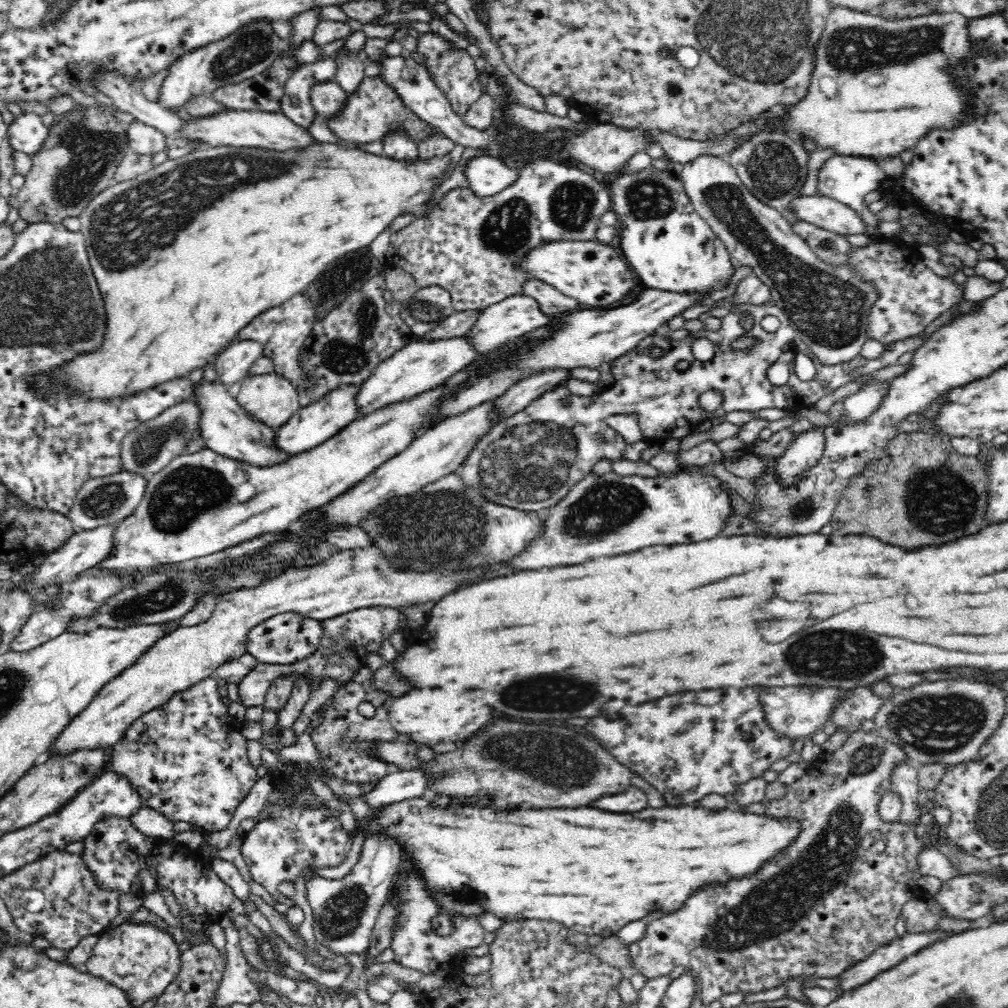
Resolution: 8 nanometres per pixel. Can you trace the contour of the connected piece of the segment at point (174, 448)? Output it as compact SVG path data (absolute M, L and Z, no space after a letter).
M184 400L178 405L167 408L156 418L140 422L134 430L124 436L120 444L120 456L124 472L150 477L158 474L178 455L186 454L185 444L196 438L199 430L200 409L192 400Z

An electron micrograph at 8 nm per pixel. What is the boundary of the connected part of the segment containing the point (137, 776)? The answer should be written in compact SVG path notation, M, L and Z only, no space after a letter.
M214 675L206 677L203 681L197 682L194 686L190 686L189 689L174 695L158 708L152 709L150 712L140 716L140 718L133 720L132 724L125 730L124 736L113 745L110 754L111 765L109 767L112 767L112 770L116 771L119 775L128 777L128 781L136 788L136 793L140 795L140 801L142 801L144 808L152 808L158 811L159 814L162 814L170 822L177 823L182 821L190 823L190 825L198 826L206 834L216 832L217 830L224 830L230 824L240 802L250 794L250 789L259 779L256 775L256 769L252 767L248 755L246 755L246 742L248 742L248 739L238 734L234 726L236 726L234 724L234 717L228 713L228 706L224 704L218 693L216 677Z

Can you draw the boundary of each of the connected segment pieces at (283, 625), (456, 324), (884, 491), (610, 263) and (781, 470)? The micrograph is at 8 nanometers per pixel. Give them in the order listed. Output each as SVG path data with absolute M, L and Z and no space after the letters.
M297 612L276 614L254 628L248 630L246 636L247 652L256 658L258 663L290 664L306 658L315 651L321 640L322 627L320 620L306 618Z
M464 310L464 312L454 312L434 330L422 337L415 337L416 341L440 341L457 337L464 337L474 326L473 322L479 317L482 310Z
M922 431L896 434L882 457L841 493L830 522L832 534L868 534L914 550L952 542L986 526L985 470L977 457L956 452L936 432Z
M554 240L546 242L526 256L522 256L516 267L534 275L534 278L557 288L562 294L576 299L585 308L614 307L622 302L638 284L628 262L615 243L602 244L598 240Z
M812 427L797 434L779 458L775 474L784 487L797 483L802 477L802 472L810 470L822 460L825 447L823 429Z

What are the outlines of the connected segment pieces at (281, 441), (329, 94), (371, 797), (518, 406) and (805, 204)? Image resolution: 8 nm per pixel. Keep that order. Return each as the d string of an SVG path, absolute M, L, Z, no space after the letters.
M362 383L343 384L321 400L304 408L300 407L282 426L275 429L273 444L288 454L297 455L326 442L328 438L332 438L345 426L360 418L361 414L356 405L356 394L360 392L360 388Z
M335 81L316 83L310 89L310 100L314 110L324 119L338 114L343 109L349 93Z
M391 769L382 776L376 786L363 797L370 808L376 809L410 798L418 798L428 794L428 775L422 769Z
M553 369L516 382L505 394L494 400L494 411L509 417L526 408L542 394L564 384L570 376L570 370Z
M798 195L790 201L788 210L795 212L798 221L838 233L864 234L866 222L849 206L824 195Z

